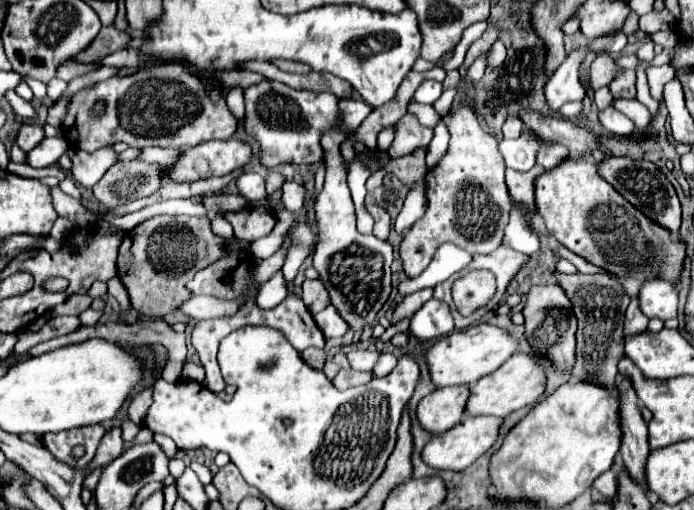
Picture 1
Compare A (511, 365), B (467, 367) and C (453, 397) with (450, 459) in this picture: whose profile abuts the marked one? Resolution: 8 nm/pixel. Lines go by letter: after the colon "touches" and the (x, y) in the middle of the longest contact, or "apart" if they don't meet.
A: touches (485, 415)
B: apart
C: touches (450, 427)

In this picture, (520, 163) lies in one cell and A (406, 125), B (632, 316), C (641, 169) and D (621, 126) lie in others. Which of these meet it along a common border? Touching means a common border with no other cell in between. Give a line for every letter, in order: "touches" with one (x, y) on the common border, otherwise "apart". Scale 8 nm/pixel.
A: apart
B: apart
C: apart
D: apart

